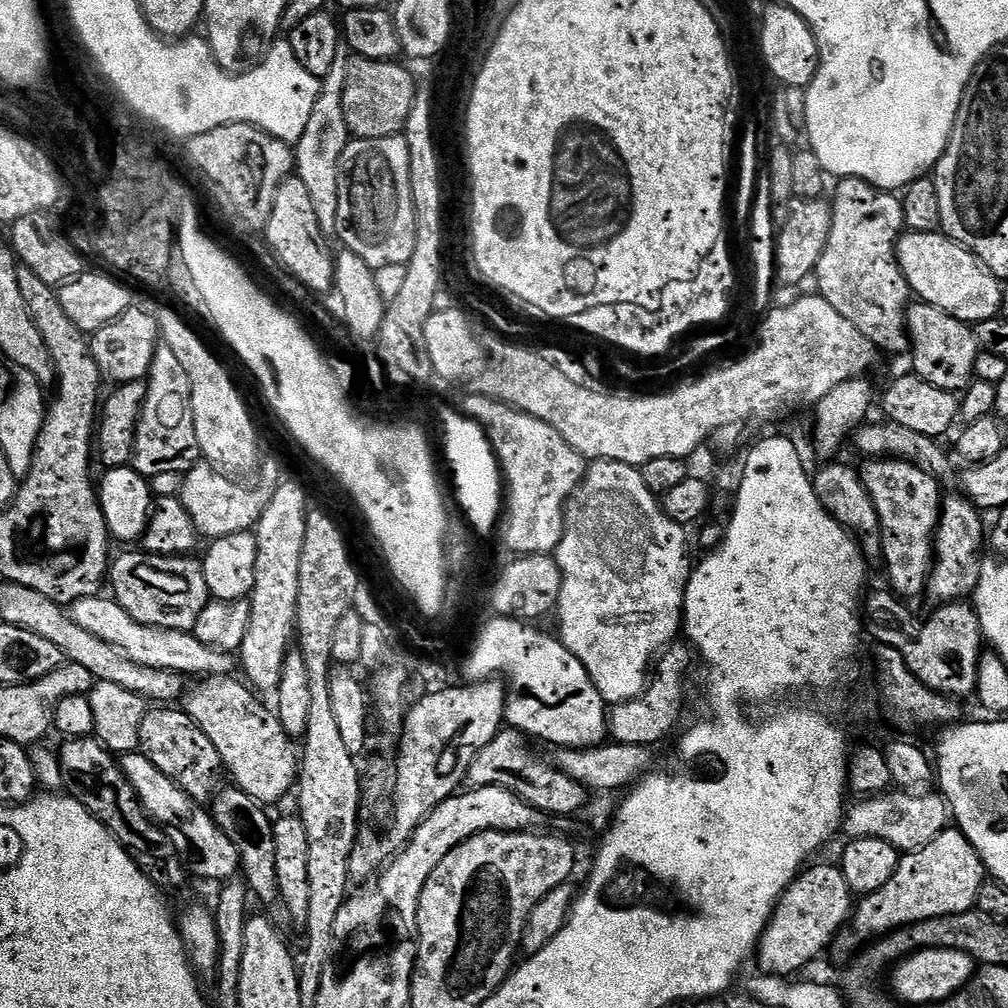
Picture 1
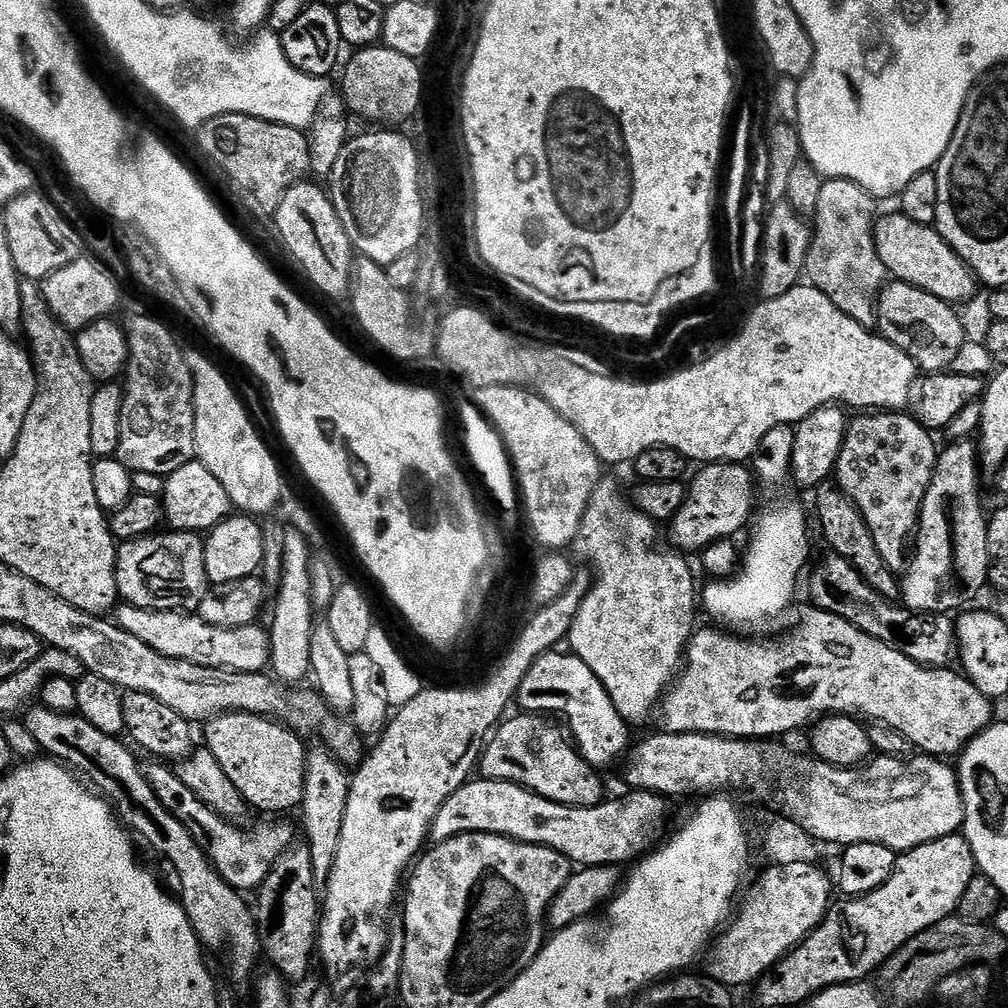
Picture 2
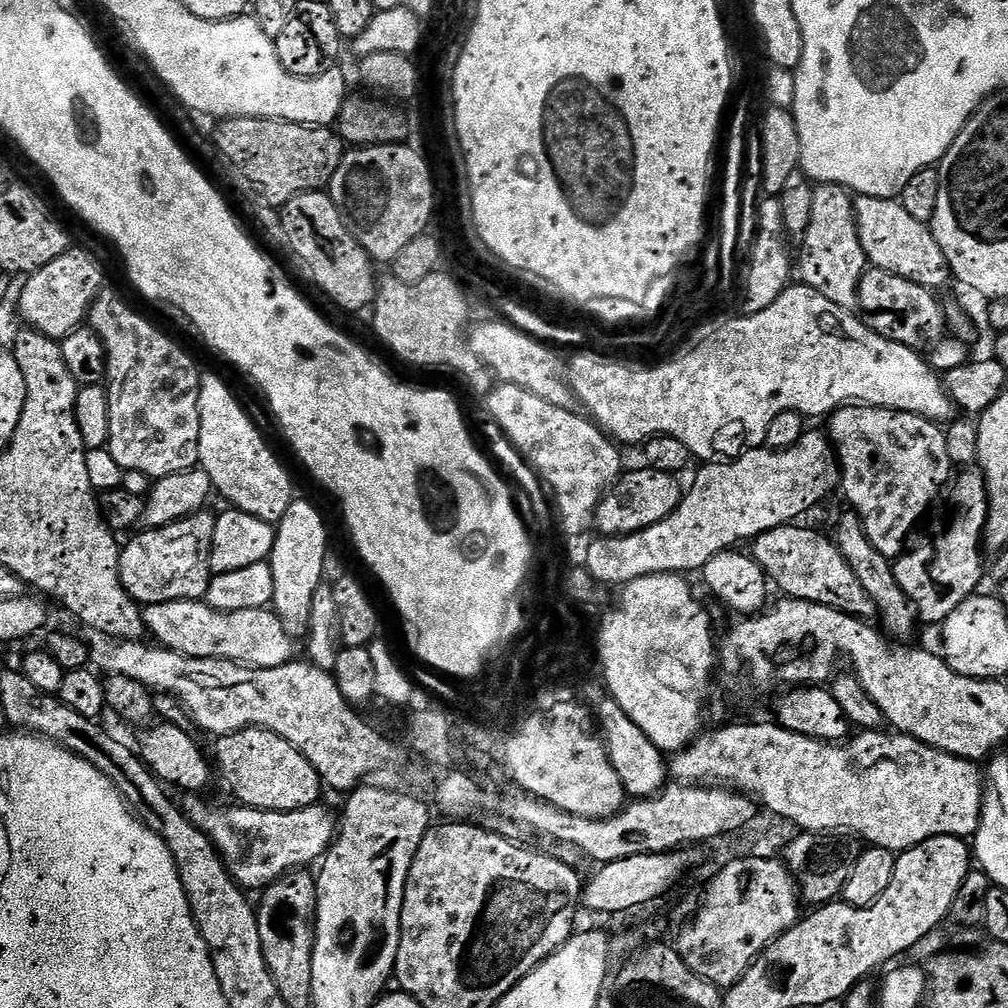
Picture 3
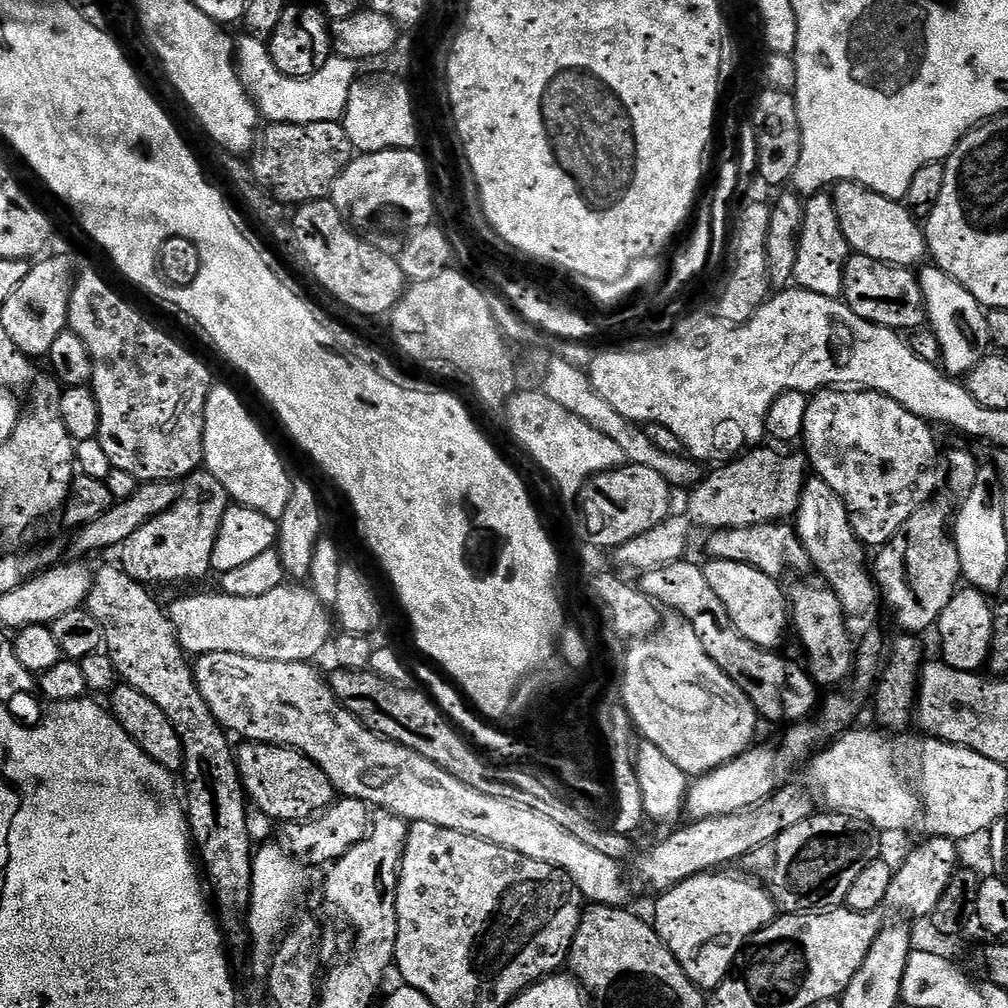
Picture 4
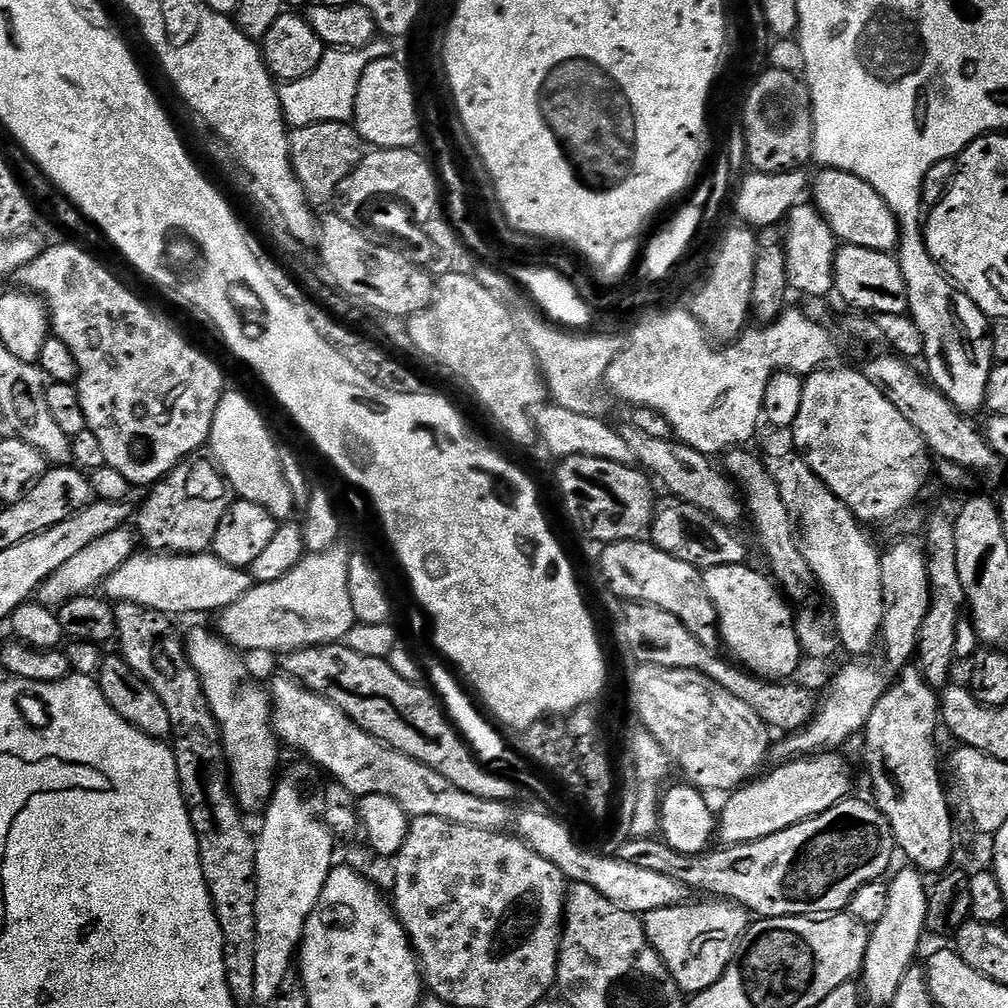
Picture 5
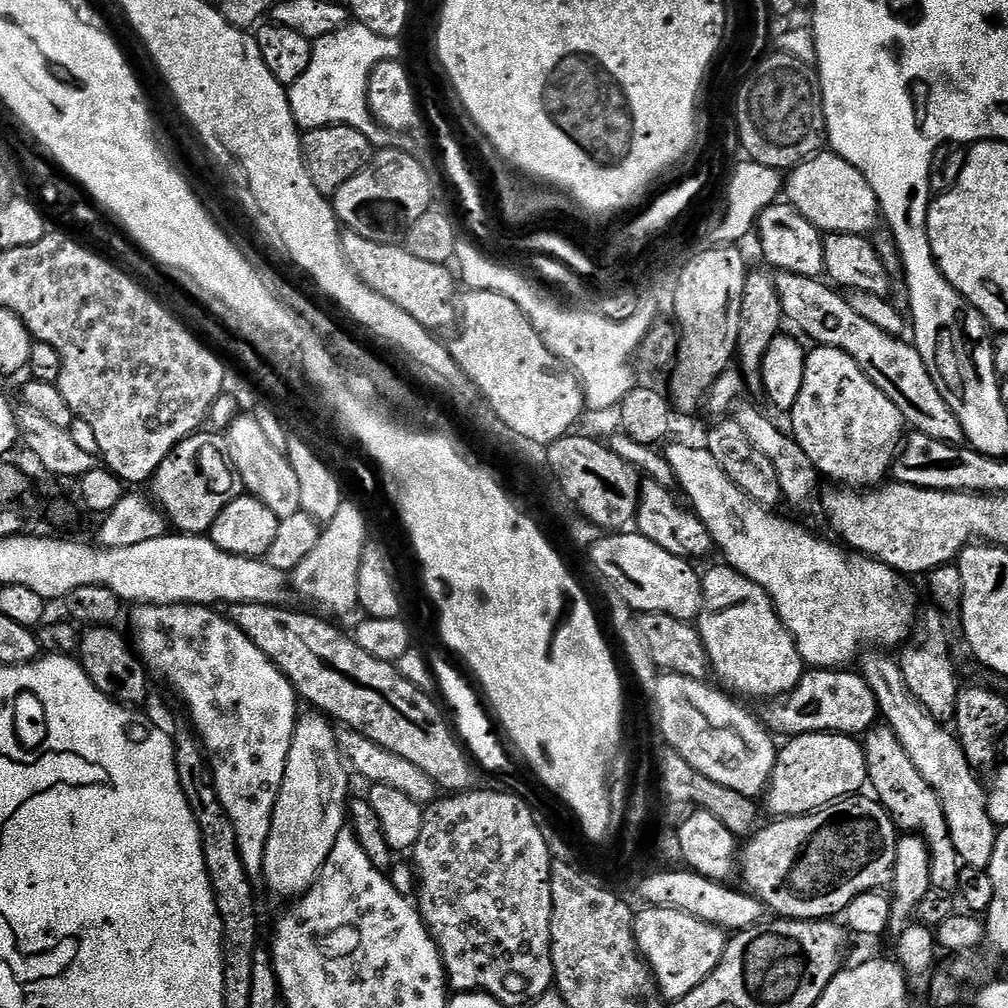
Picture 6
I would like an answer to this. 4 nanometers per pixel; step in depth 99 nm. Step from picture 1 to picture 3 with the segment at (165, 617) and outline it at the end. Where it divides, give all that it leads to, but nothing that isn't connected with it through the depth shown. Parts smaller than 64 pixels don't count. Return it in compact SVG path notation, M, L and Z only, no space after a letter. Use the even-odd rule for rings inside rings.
M201 510L161 528L137 531L137 536L121 547L120 577L137 604L147 606L175 600L204 600L207 597L208 583L214 575L210 566L210 550L215 525L216 516L208 510Z

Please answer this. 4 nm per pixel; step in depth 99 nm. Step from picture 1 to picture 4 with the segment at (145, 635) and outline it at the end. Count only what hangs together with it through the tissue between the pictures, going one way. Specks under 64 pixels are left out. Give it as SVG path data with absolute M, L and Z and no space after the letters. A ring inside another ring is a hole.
M296 582L280 584L274 590L270 590L270 594L258 594L258 598L234 598L224 595L219 590L208 592L205 596L184 596L181 600L174 601L172 605L169 603L166 611L172 619L180 645L188 654L225 652L270 662L298 662L299 660L312 662L318 650L334 636L334 630L332 630L334 620L329 609L319 600L311 587L301 586Z

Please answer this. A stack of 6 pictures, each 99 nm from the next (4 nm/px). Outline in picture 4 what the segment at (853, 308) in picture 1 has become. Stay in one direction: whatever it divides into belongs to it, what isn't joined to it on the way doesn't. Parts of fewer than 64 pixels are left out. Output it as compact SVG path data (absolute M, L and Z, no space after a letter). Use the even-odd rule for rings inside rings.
M824 190L809 195L804 200L804 221L798 242L798 262L794 266L795 287L822 294L831 300L837 299L844 290L844 267L849 255L850 249L846 242L846 234L840 225L835 199Z

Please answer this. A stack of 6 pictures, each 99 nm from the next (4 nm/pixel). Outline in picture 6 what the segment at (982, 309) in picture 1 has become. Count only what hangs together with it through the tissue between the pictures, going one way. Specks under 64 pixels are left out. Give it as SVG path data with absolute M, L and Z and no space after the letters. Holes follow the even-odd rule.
M821 150L803 160L786 176L786 200L795 206L798 214L806 218L821 233L838 232L868 236L882 220L880 203L870 190L870 182L850 162L831 150Z

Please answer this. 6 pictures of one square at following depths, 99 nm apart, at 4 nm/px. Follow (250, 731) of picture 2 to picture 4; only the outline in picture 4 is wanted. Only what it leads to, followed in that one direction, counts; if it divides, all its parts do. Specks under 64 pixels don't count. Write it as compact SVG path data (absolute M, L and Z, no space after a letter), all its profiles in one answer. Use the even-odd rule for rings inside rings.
M241 743L236 752L236 765L244 783L247 799L260 812L279 822L303 822L326 811L337 799L335 786L309 756L281 744Z

